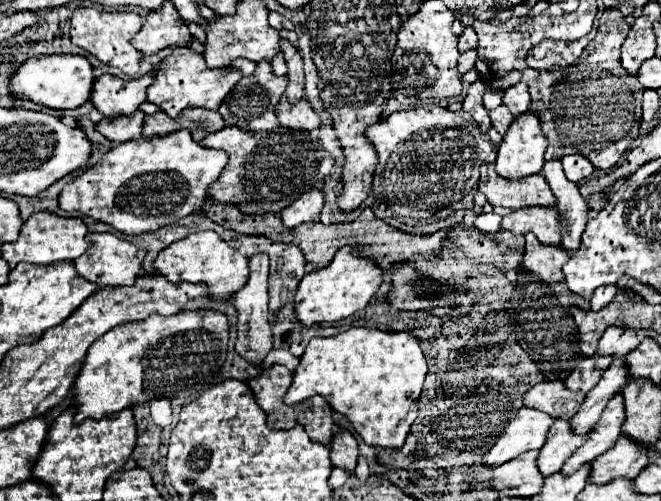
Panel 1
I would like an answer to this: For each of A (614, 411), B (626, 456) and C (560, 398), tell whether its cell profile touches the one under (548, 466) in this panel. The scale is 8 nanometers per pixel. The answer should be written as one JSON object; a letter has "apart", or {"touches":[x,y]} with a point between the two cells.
{"A":{"touches":[574,452]},"B":"apart","C":{"touches":[562,418]}}

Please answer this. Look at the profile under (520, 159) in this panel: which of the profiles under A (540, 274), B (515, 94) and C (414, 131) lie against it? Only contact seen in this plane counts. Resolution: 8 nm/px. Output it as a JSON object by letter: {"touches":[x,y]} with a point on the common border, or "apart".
{"A":"apart","B":{"touches":[521,113]},"C":{"touches":[496,153]}}

